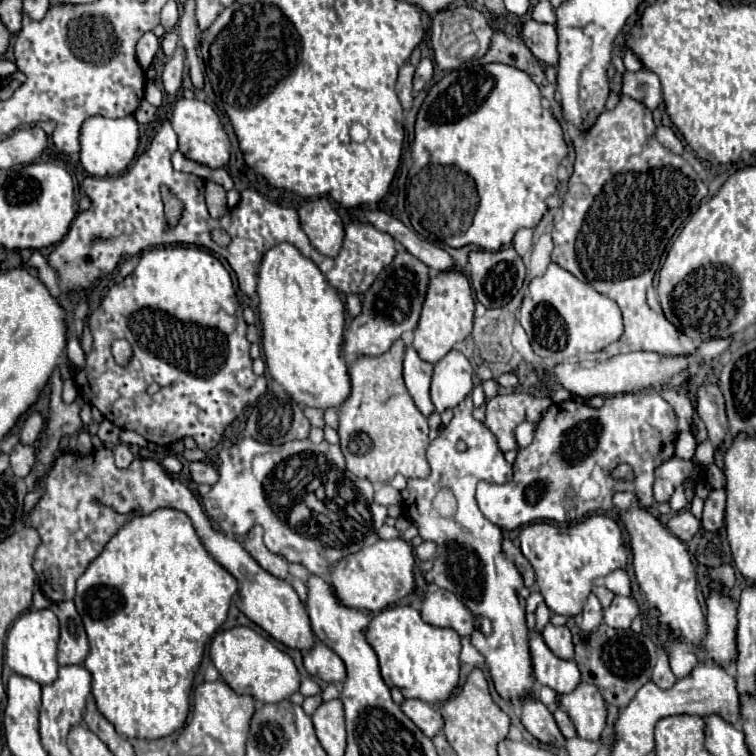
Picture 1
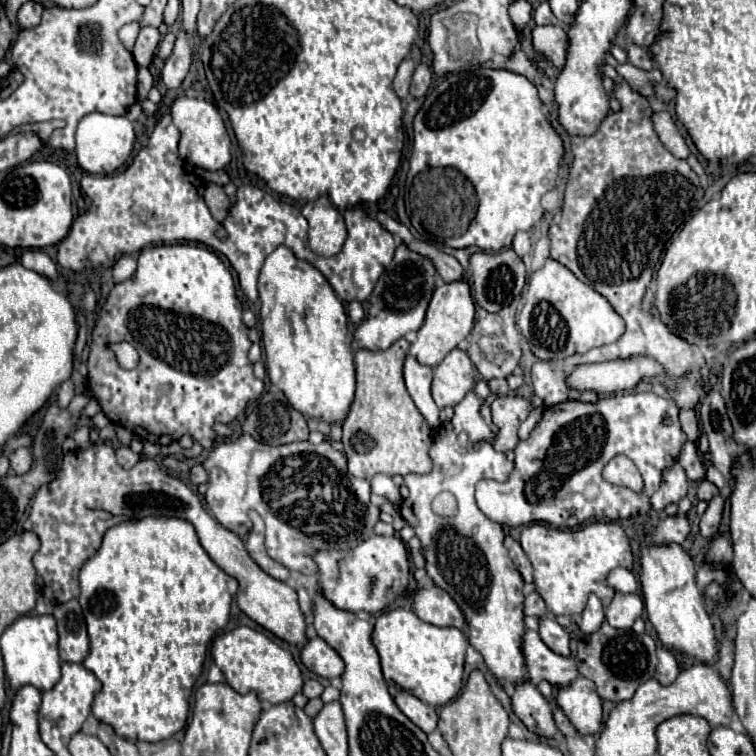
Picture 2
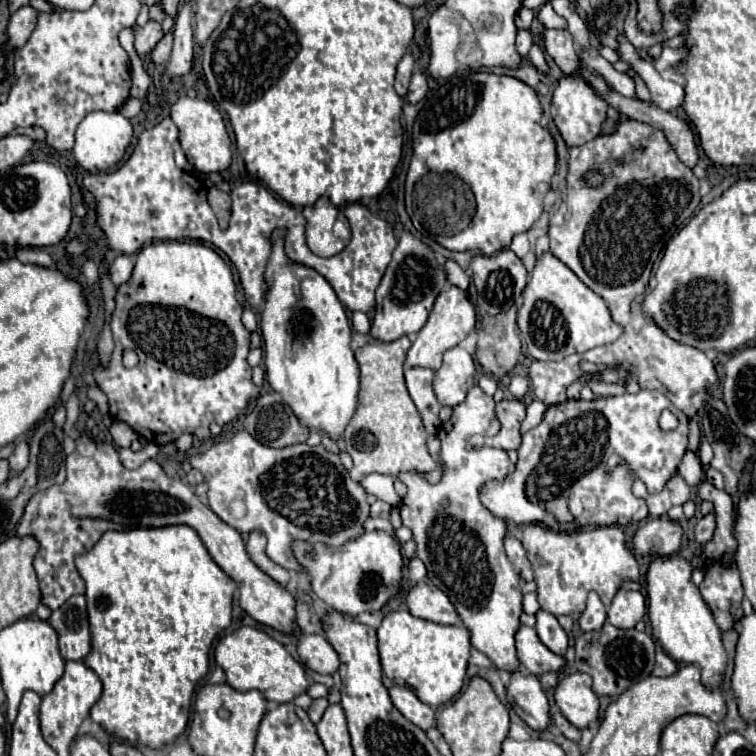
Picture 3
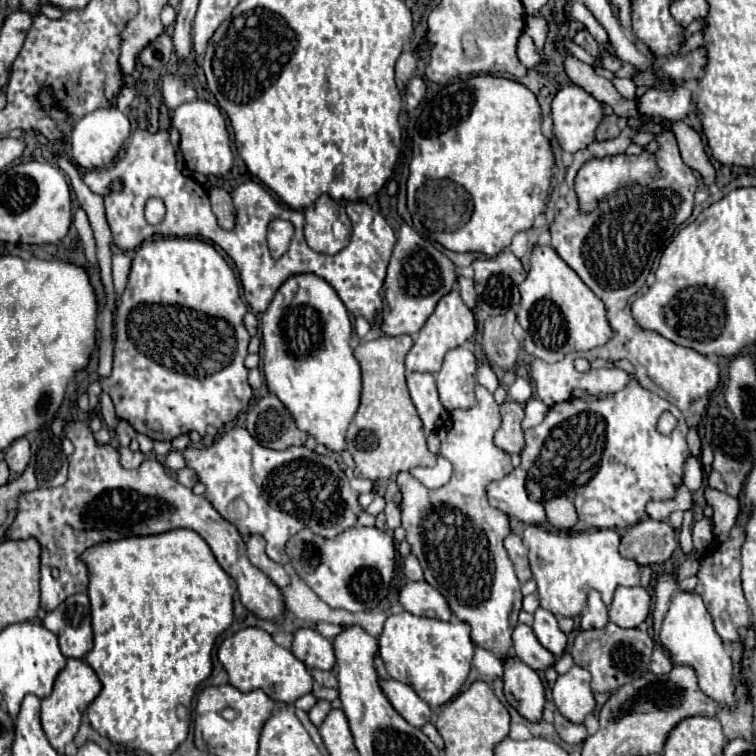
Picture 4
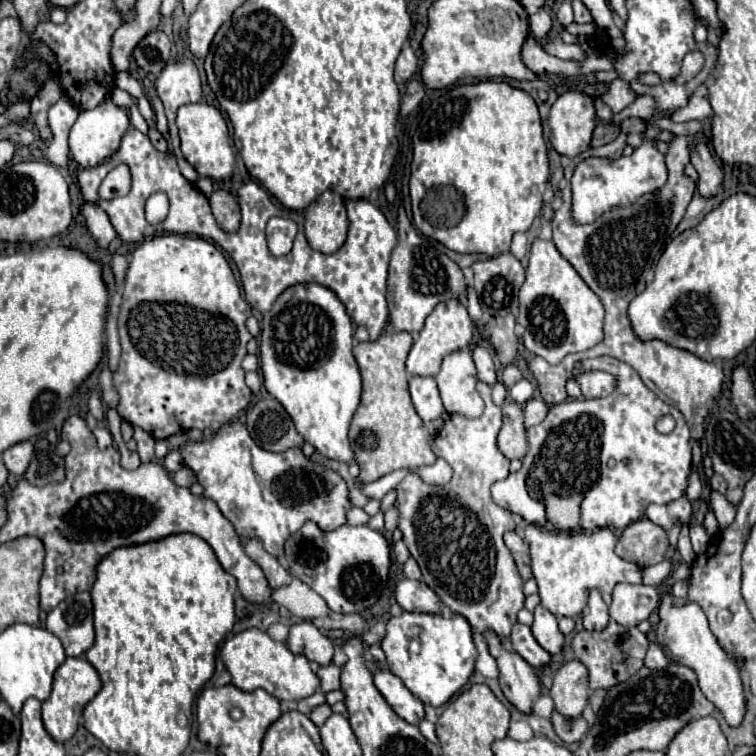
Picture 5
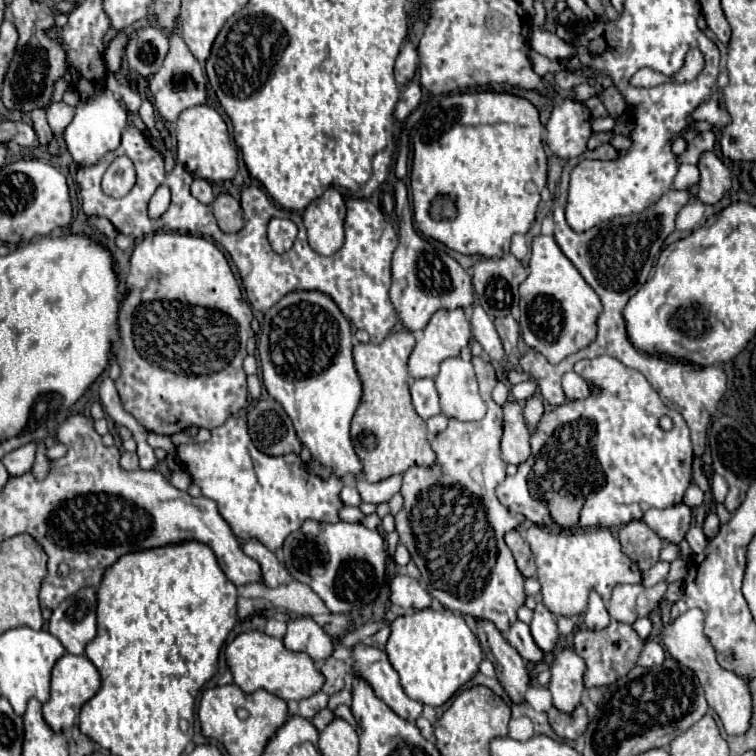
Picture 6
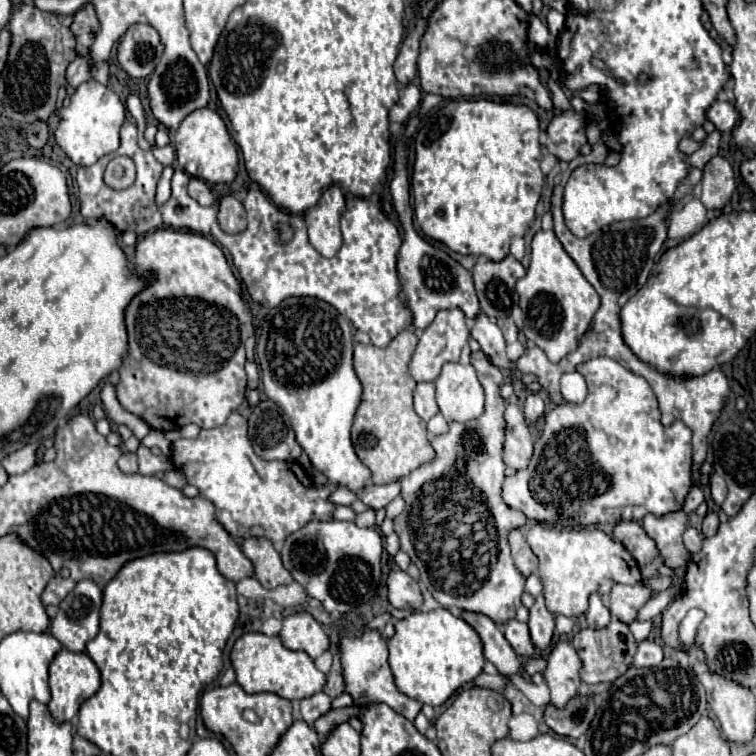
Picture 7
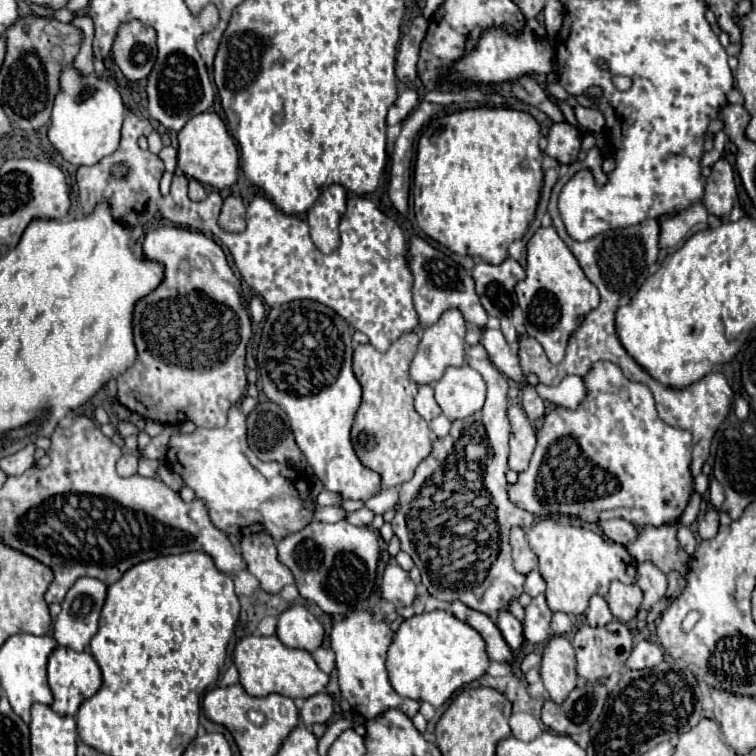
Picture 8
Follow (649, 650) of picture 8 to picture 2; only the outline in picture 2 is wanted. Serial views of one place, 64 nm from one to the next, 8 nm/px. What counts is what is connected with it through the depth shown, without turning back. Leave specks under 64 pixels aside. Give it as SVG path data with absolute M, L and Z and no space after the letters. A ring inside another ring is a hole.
M660 646L658 648L658 668L656 668L654 678L658 678L662 684L670 684L670 682L674 682L678 672L680 672L680 668L678 668L674 654L668 648Z

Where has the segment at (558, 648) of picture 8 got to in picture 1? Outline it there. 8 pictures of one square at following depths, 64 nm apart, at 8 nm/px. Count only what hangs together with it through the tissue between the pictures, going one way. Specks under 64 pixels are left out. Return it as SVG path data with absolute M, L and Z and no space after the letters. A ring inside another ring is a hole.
M580 682L570 694L560 696L560 706L568 712L580 738L600 740L606 726L606 702L594 684Z

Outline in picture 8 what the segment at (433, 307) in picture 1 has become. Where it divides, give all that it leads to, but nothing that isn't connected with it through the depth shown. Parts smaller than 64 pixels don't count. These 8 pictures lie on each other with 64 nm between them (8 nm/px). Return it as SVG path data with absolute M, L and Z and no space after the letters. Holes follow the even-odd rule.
M446 310L440 320L424 330L424 336L418 344L418 350L414 354L414 360L410 364L410 378L416 384L434 384L442 378L444 370L450 366L462 366L464 364L464 334L466 334L466 322L460 314L460 310Z

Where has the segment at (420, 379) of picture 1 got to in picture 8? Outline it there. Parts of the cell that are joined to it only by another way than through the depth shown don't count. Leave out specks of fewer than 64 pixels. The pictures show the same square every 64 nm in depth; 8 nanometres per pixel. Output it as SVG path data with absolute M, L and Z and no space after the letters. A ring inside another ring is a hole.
M428 384L418 388L414 406L416 406L416 412L418 412L424 420L428 420L428 422L430 422L432 418L436 418L436 416L442 414L440 406L438 406L436 400L434 400L434 390L432 390L432 386L428 386Z

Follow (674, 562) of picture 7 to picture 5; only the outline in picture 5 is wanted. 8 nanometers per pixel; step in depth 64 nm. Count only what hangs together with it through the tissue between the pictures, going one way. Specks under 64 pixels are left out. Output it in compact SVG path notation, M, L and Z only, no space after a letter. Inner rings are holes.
M682 496L678 502L670 502L666 506L648 506L646 508L646 518L650 522L654 522L656 526L664 528L666 532L674 524L686 526L690 522L690 516L692 516L692 506L686 496Z

